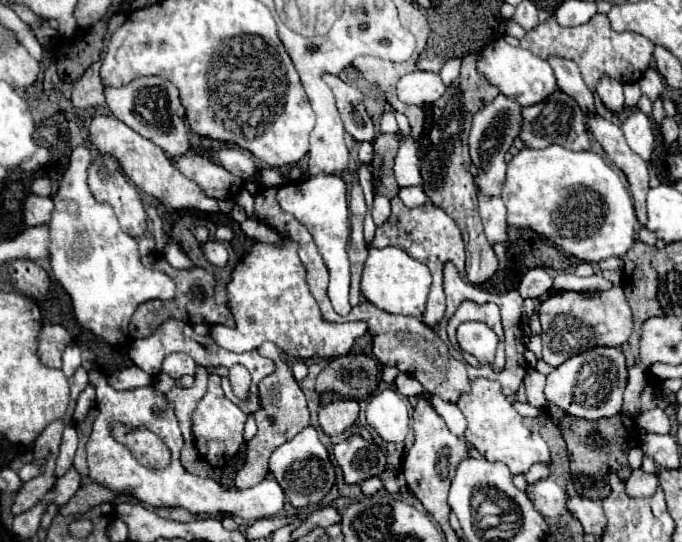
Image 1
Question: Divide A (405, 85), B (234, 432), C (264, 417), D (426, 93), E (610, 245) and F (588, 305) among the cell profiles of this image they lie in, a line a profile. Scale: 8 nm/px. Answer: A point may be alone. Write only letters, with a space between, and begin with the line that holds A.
A D
B
C
E
F

